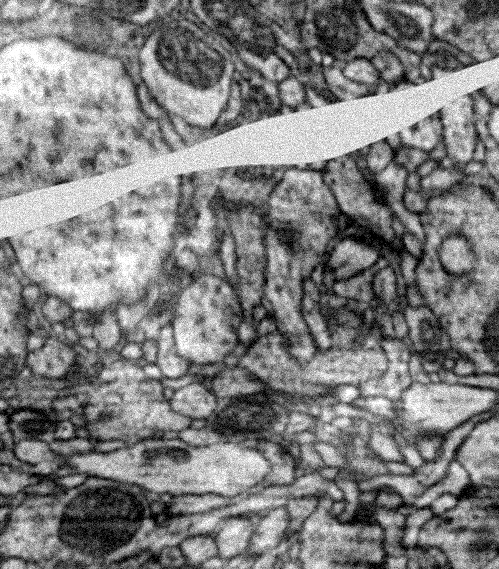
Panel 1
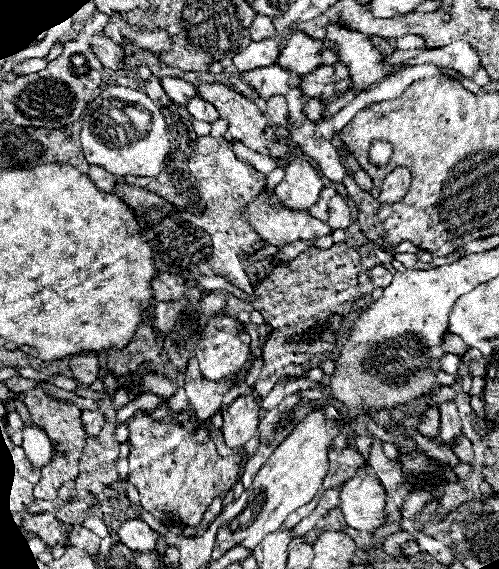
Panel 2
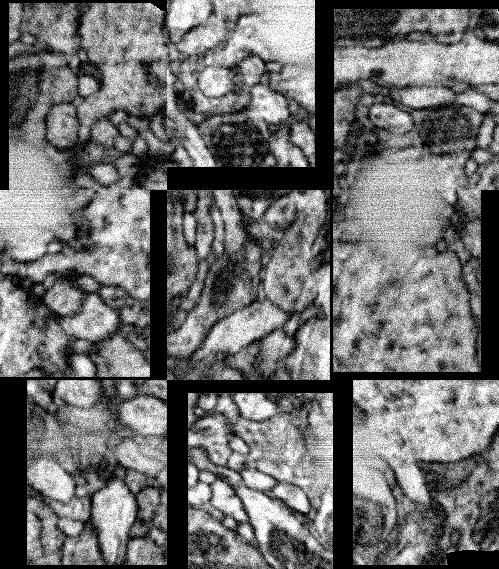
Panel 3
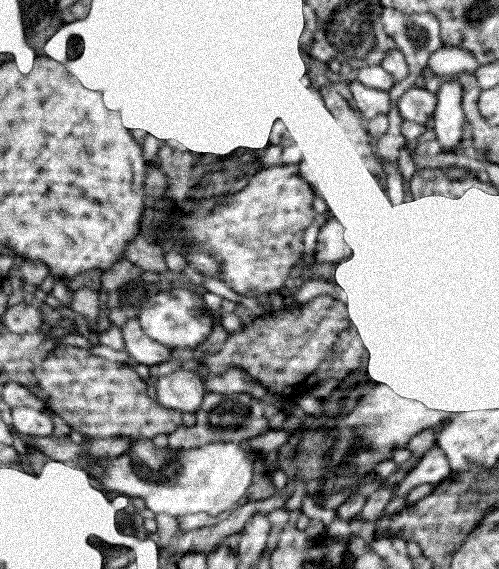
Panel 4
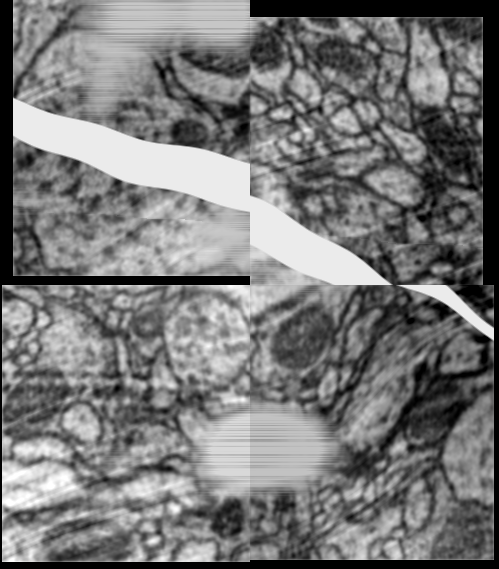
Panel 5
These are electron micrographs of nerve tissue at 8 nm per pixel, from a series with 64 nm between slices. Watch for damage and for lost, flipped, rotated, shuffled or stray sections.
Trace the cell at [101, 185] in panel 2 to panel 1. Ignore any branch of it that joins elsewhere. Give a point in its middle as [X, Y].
[149, 104]

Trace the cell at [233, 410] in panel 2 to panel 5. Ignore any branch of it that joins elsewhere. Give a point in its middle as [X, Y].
[199, 427]

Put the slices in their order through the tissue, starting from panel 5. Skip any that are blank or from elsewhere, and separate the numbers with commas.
5, 3, 1, 4, 2

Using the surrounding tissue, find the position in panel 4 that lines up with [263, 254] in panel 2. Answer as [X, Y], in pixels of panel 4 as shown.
[276, 288]

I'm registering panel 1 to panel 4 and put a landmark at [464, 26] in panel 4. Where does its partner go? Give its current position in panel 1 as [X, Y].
[462, 21]

